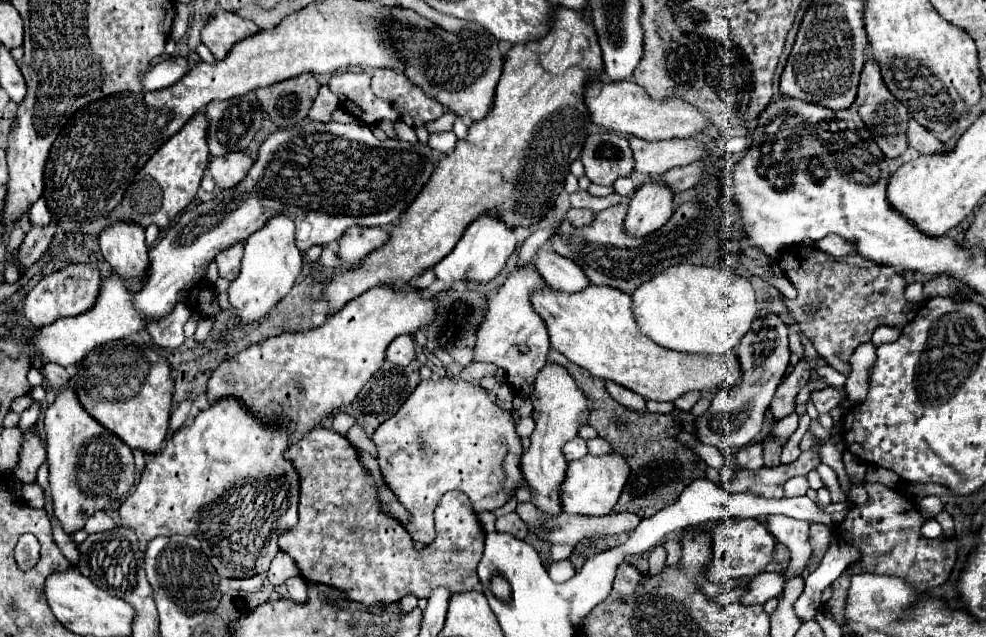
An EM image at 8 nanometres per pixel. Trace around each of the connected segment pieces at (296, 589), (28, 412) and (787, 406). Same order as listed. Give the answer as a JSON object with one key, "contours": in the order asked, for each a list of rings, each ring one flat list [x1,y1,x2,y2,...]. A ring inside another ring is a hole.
{"contours":[[[300,576,290,578,290,580,286,582,286,588,288,588,288,594,290,594,290,600,292,600,292,602,302,604,302,602,308,600,308,586,306,586,306,582,304,582]],[[34,400,34,402,30,404,30,408,26,408,26,410,22,412,22,418,20,418,18,428,20,428,20,430,26,430,26,424,30,424,30,426,36,424,36,420,38,420,38,416,40,416,40,408,42,408,40,402]],[[800,360,798,366,794,368,794,372,790,376,786,376,784,382,776,388,776,394,770,402,770,414,774,416,774,420,782,420,796,410,796,404,794,404,796,396,798,396,800,388,808,384,808,380,810,380,810,362]]]}

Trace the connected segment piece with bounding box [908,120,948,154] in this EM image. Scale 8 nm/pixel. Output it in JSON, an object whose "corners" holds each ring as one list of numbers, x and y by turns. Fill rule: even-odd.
{"corners":[[916,120,908,122,908,140,910,146,916,148,920,154,938,154,938,152,948,152,944,142,940,142,932,132,922,128]]}

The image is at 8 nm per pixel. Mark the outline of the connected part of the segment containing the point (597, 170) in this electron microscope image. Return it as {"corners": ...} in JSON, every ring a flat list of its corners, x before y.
{"corners":[[598,132,586,138,580,160,592,184,612,186,620,176,630,176,634,158,624,136,614,132]]}

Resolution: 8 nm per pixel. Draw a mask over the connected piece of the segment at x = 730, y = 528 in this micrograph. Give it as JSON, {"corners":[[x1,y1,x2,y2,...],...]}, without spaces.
{"corners":[[754,518,746,520,728,520,716,526,712,532,712,558,710,564,704,570,704,578,710,580,712,584,728,584,728,582,746,582,752,576,760,574,766,564,774,556,776,540,774,536,766,530,766,526]]}

